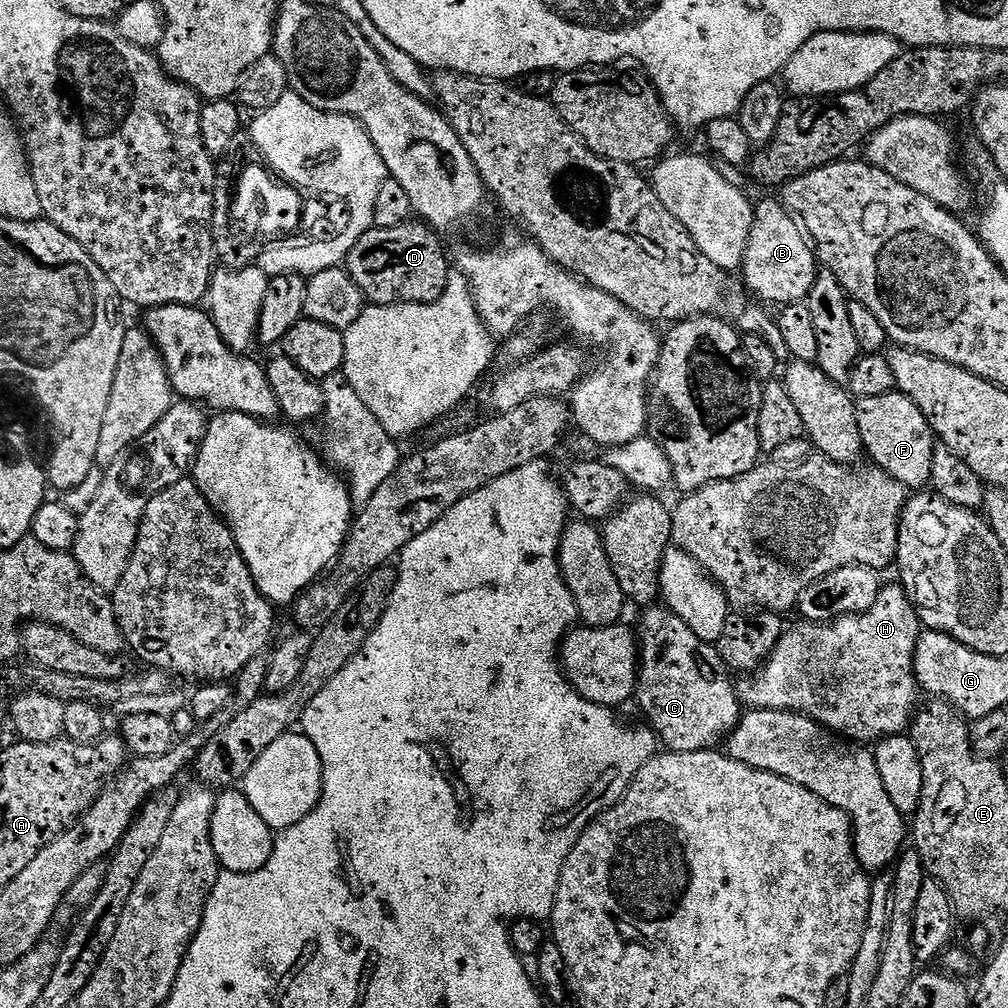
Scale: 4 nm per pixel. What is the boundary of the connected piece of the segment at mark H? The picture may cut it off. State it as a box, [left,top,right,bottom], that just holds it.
[738,582,922,742]

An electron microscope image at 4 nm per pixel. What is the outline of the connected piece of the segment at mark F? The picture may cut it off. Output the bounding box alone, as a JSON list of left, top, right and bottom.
[856,390,934,490]

